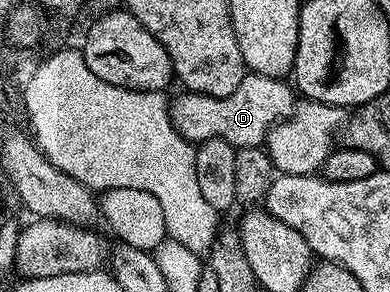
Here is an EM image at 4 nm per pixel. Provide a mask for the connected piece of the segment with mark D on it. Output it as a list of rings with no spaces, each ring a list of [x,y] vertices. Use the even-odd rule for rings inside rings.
[[[247,72],[232,96],[217,98],[182,92],[178,99],[170,102],[170,119],[176,132],[195,144],[219,138],[228,140],[235,148],[262,146],[266,135],[294,113],[295,105],[296,90],[289,81]]]

